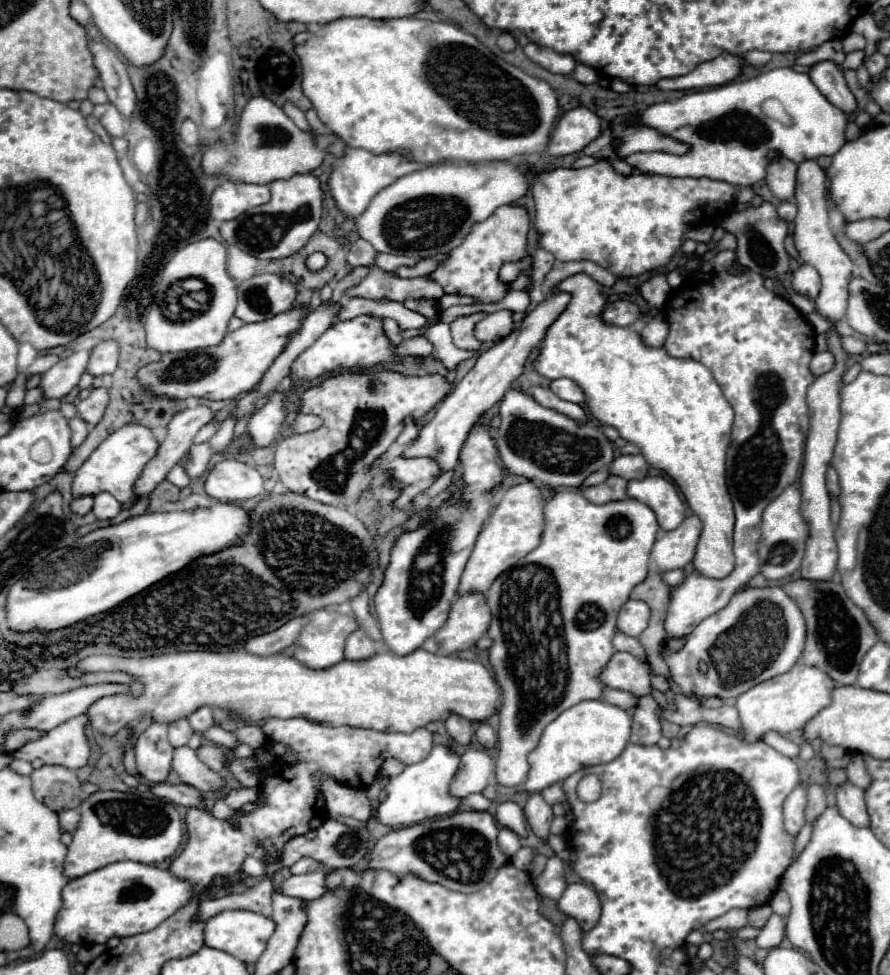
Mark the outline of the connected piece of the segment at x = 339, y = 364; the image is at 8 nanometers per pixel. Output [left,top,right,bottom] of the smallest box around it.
[291,316,395,382]

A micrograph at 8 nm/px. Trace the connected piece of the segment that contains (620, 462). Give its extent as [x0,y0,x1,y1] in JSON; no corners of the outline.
[607,454,649,480]

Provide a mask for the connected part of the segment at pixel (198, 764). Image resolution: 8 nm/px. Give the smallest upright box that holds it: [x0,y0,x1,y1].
[173,746,225,790]

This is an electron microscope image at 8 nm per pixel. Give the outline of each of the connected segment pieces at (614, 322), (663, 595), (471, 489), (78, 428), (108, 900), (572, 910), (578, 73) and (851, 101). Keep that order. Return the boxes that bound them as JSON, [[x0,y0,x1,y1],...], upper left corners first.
[[601,300,641,326],[631,572,669,638],[375,424,503,656],[69,416,89,448],[55,862,191,944],[557,884,601,932],[573,64,599,84],[809,60,857,114]]

